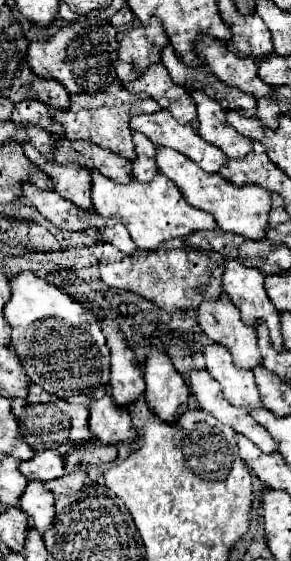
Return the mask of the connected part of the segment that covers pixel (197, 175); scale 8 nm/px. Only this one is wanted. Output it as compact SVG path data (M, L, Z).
M166 146L156 148L156 166L164 176L168 176L180 188L184 198L194 208L210 212L216 218L218 228L222 228L226 232L242 234L244 238L250 238L250 240L264 238L264 232L268 226L268 208L270 208L268 190L264 190L256 184L238 186L238 184L232 184L230 180L222 178L220 174L208 174L196 162L192 162L184 154L180 154L172 148L166 148Z

